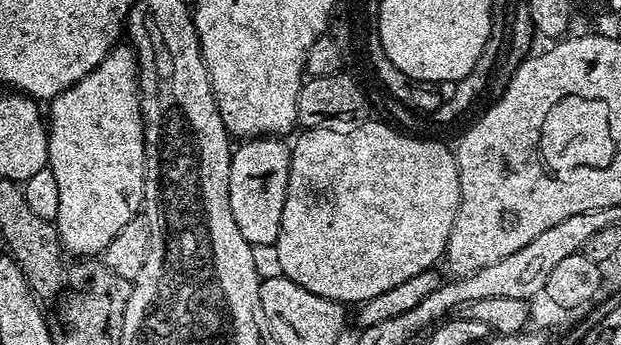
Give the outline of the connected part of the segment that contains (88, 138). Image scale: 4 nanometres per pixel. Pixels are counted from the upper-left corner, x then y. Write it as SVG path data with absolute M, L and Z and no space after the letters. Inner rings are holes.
M118 43L91 74L53 97L47 108L47 131L47 166L55 174L55 182L59 182L59 214L55 223L61 247L73 258L96 257L104 253L107 242L127 222L138 219L145 203L145 127L141 117L137 56L128 43Z

